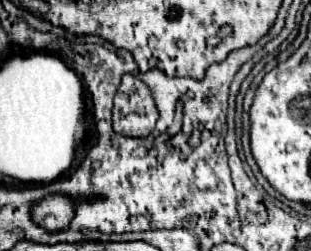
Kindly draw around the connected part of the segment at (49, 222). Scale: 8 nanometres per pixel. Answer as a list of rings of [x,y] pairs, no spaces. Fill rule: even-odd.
[[[49,194],[43,200],[31,204],[31,218],[37,226],[49,230],[49,232],[59,232],[65,230],[75,216],[75,198],[69,194]]]

